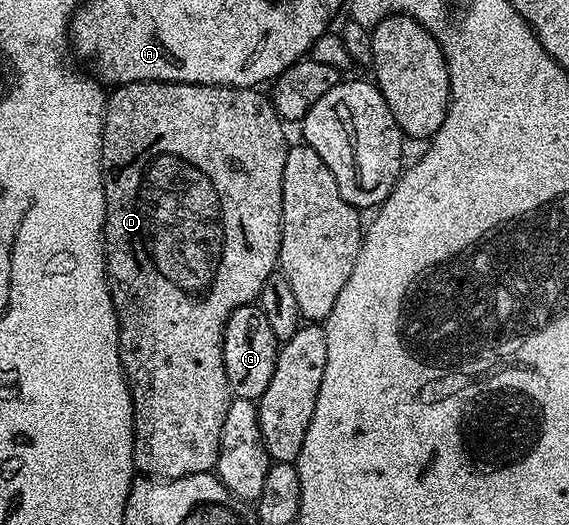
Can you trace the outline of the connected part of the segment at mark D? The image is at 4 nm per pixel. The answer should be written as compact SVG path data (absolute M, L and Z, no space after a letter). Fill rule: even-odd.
M123 83L114 86L108 92L105 101L105 124L101 138L101 178L105 181L105 277L109 284L111 301L117 310L117 332L119 333L119 353L121 354L121 369L125 380L129 383L129 391L133 394L133 466L142 476L154 481L163 479L178 479L204 471L212 472L217 466L219 445L223 433L223 419L227 417L227 409L231 402L231 392L227 381L227 369L223 365L223 337L225 326L235 309L248 307L260 296L263 281L271 277L279 267L281 258L281 218L283 217L283 164L287 161L290 140L285 140L283 120L273 108L273 100L261 89L252 87L212 87L202 83Z

